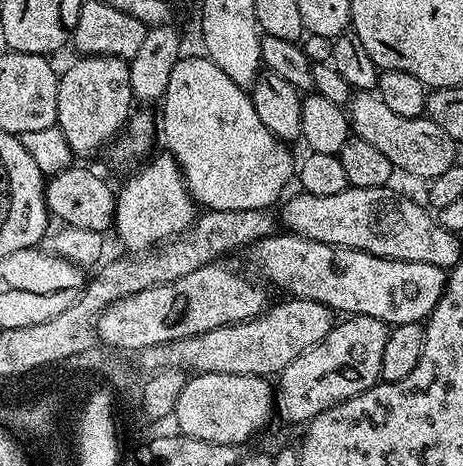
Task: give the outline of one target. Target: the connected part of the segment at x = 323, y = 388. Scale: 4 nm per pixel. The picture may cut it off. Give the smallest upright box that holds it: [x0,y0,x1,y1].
[277,315,390,425]

